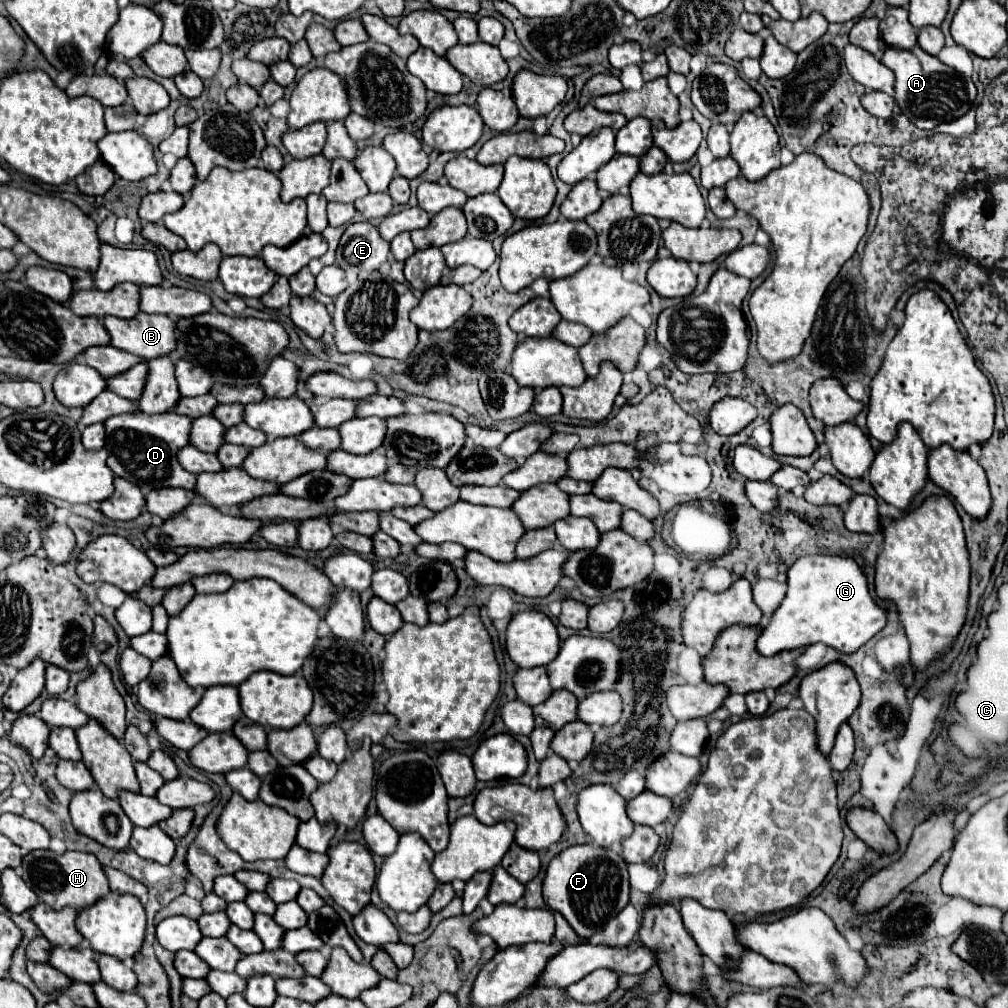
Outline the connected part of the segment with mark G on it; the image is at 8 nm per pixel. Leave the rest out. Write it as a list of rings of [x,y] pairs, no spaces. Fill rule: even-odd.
[[[807,555],[797,559],[789,569],[785,599],[771,615],[767,627],[761,631],[757,651],[769,657],[777,655],[779,651],[823,643],[839,653],[849,655],[885,627],[885,615],[887,613],[873,603],[873,597],[867,589],[867,579],[851,557]]]

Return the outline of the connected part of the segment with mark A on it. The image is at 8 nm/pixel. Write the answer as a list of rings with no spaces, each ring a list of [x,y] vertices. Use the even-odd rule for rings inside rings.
[[[917,45],[909,51],[887,47],[881,63],[895,73],[895,101],[901,107],[901,113],[919,129],[931,131],[943,121],[963,117],[977,97],[977,89],[971,77],[957,73],[953,67],[941,63],[937,57],[921,51]]]

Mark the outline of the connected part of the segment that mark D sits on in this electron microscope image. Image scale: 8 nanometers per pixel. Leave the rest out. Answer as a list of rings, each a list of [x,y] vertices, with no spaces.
[[[141,411],[131,415],[115,415],[105,421],[107,441],[105,449],[109,451],[107,465],[117,477],[137,477],[127,479],[135,483],[143,493],[163,487],[183,487],[195,489],[195,475],[185,471],[177,461],[177,451],[189,445],[191,419],[177,413],[161,413],[161,415],[145,415]]]

